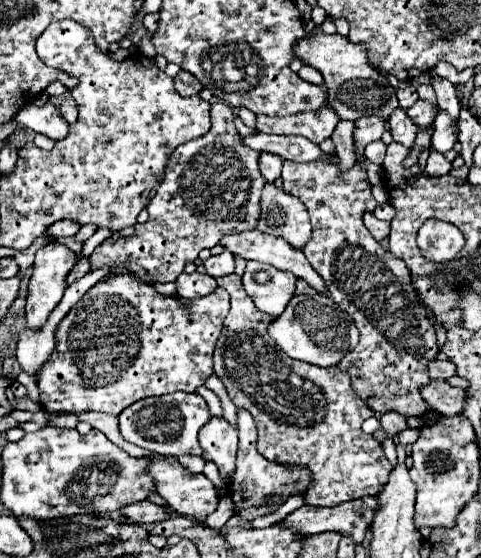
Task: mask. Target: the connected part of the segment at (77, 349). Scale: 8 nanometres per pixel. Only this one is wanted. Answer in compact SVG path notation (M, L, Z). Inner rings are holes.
M113 274L101 280L57 326L55 350L37 374L41 408L49 414L81 414L93 410L117 416L147 396L163 396L179 390L197 392L213 374L213 350L227 312L229 294L225 288L217 288L203 298L185 300L181 296L163 296L133 274Z

